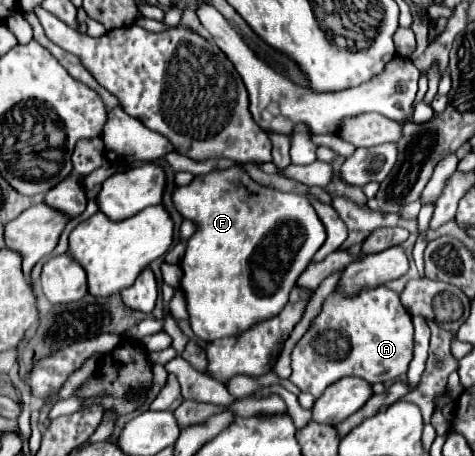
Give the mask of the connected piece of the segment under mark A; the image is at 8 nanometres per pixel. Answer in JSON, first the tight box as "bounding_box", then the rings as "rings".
{"bounding_box":[289,286,413,398],"rings":[[[387,286],[365,290],[353,298],[341,294],[329,294],[321,314],[311,328],[299,340],[291,352],[291,376],[289,380],[315,398],[321,392],[345,376],[359,376],[369,384],[391,382],[403,376],[413,358],[413,320],[409,310],[399,302],[399,294]]]}

